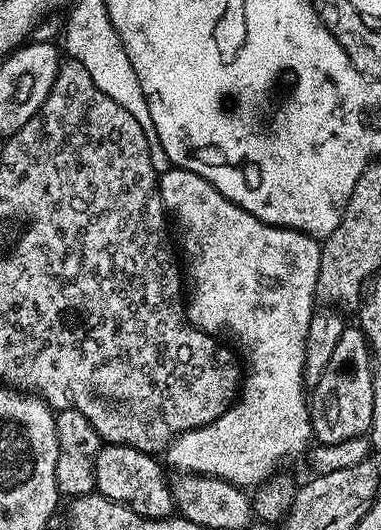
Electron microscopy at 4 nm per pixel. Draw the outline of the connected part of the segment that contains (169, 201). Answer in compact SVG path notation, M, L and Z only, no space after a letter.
M173 166L166 169L165 172L161 173L158 178L158 189L160 190L160 198L162 199L162 205L166 208L166 214L169 220L169 223L172 225L173 235L176 237L177 247L180 249L182 247L182 252L186 255L186 264L184 260L184 276L188 281L188 299L185 301L186 306L186 318L190 321L191 324L194 324L201 332L206 332L209 336L215 338L221 338L223 341L229 342L236 349L237 355L240 357L241 363L244 365L244 379L240 384L240 391L234 401L231 404L230 409L227 410L224 414L220 414L220 418L216 418L211 424L208 426L200 426L196 430L188 430L187 432L182 432L177 436L176 439L173 440L164 450L164 457L166 456L165 463L172 467L178 468L179 473L183 472L193 472L196 476L215 476L220 480L229 480L231 484L238 485L239 488L243 490L253 489L255 486L262 484L265 482L269 476L273 476L275 472L279 471L283 467L282 464L285 460L290 460L293 456L298 456L307 451L311 447L312 437L314 435L314 427L312 426L312 422L310 421L310 405L308 403L308 385L306 379L304 378L304 366L306 363L304 362L304 346L306 345L306 339L308 338L308 322L312 318L312 314L314 313L314 309L316 307L316 282L318 281L318 275L320 274L320 254L322 253L321 243L313 236L305 236L303 232L297 232L295 228L280 228L277 224L265 224L263 220L260 218L256 218L252 214L248 214L248 210L244 210L240 206L236 206L232 201L228 198L224 198L224 194L220 194L220 190L216 190L216 186L212 182L208 182L204 178L200 178L200 174L192 174L192 170L184 170L183 168L175 168Z

